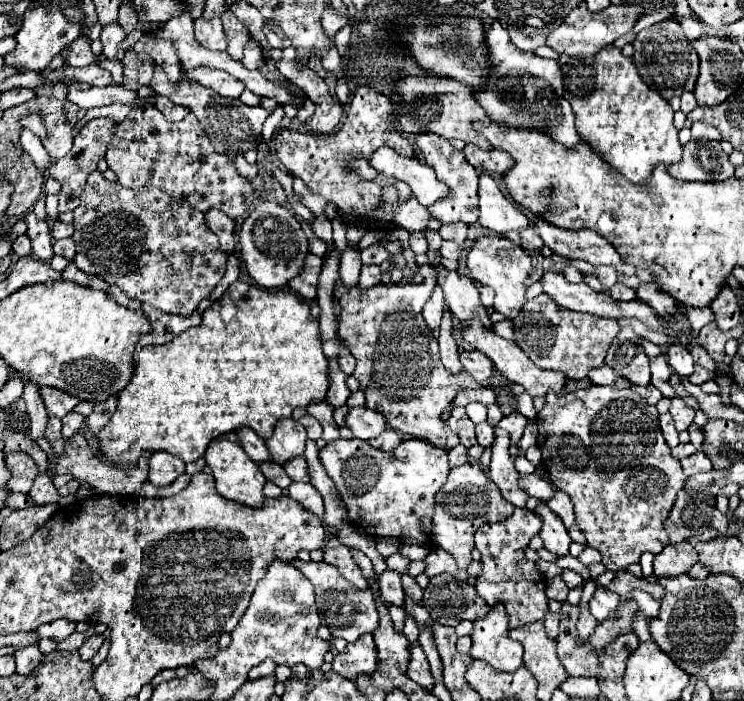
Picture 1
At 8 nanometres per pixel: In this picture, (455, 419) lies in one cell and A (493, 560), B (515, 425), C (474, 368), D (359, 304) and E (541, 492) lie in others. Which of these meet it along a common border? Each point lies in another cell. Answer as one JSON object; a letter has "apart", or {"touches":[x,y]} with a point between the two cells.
{"A":"apart","B":"apart","C":"apart","D":{"touches":[453,433]},"E":"apart"}

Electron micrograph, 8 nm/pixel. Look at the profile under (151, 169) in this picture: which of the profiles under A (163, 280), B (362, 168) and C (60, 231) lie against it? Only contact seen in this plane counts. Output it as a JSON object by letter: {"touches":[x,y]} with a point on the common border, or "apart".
{"A":{"touches":[164,192]},"B":"apart","C":"apart"}

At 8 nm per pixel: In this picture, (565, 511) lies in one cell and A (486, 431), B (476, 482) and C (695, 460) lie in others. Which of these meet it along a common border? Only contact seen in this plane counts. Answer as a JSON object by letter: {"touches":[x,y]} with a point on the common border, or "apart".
{"A":"apart","B":"apart","C":"apart"}

